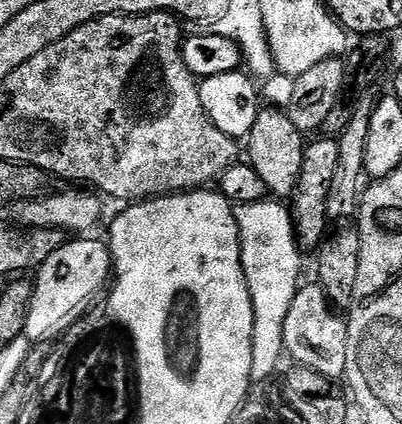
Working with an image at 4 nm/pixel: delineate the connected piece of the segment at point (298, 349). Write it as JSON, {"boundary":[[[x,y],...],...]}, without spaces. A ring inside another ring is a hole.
{"boundary":[[[308,283],[301,284],[300,289],[294,295],[294,303],[290,303],[290,315],[286,315],[286,331],[284,332],[284,349],[293,357],[297,366],[313,369],[322,375],[333,379],[344,377],[346,371],[346,343],[348,342],[348,322],[343,316],[336,313],[332,302],[328,300],[327,295],[321,284]]]}

